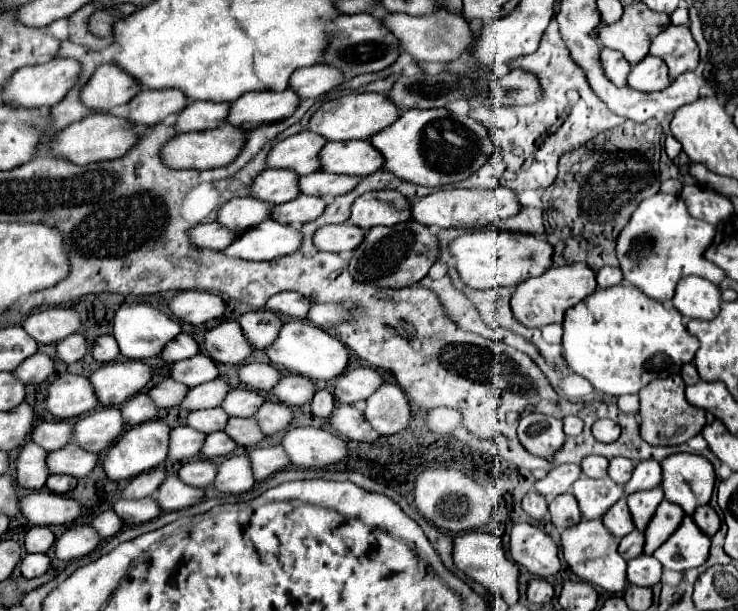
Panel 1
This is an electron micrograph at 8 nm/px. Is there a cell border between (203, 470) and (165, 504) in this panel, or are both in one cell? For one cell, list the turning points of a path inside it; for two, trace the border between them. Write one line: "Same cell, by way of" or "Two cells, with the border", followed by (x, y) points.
Two cells, with the border (175, 472), (186, 485), (191, 485), (192, 487), (205, 488)

